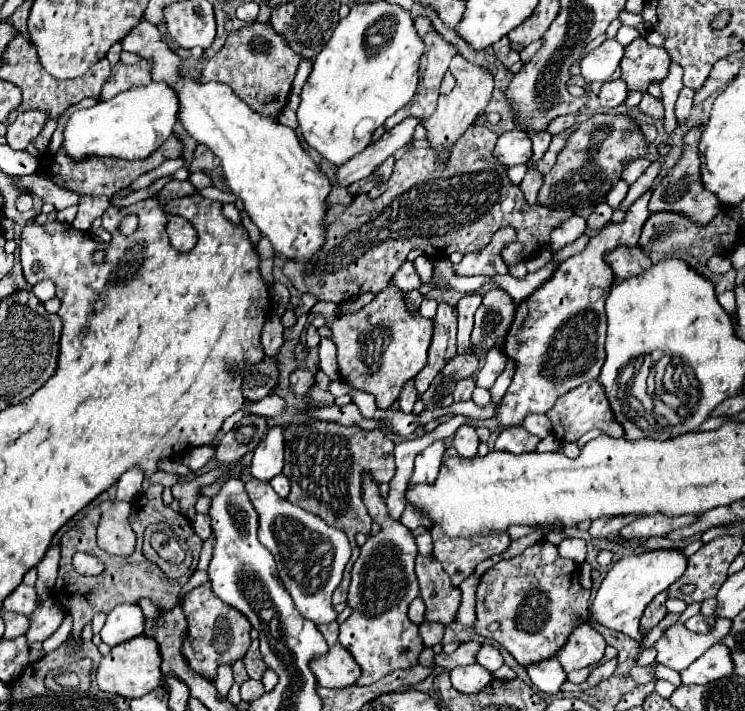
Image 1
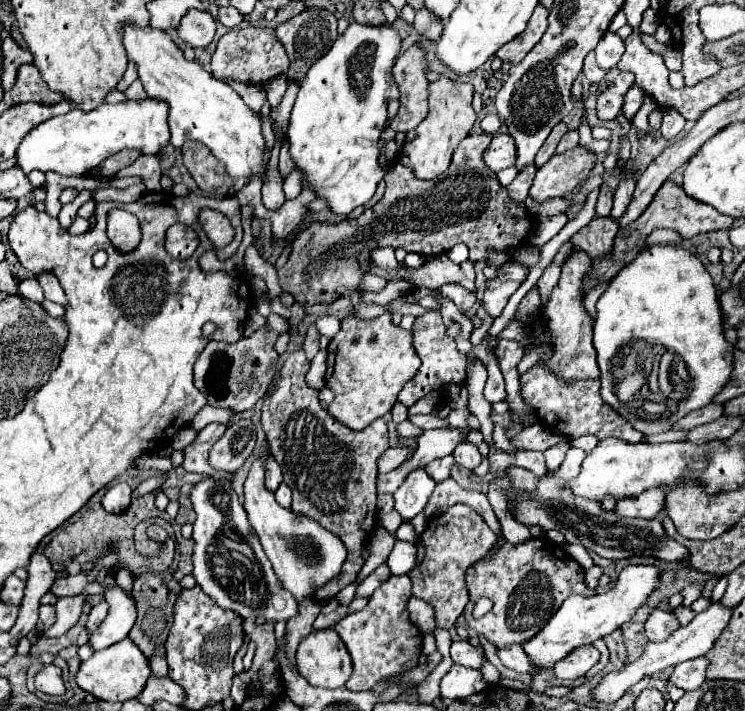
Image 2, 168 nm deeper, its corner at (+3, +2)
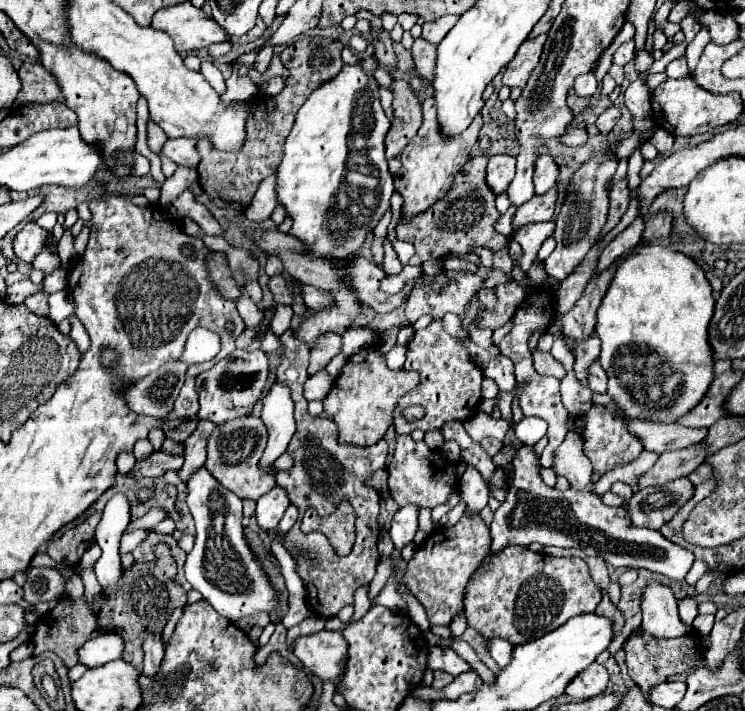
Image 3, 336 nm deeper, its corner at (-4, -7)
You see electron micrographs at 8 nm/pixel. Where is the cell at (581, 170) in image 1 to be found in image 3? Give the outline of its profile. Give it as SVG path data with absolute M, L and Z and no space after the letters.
M550 190L548 194L534 196L526 204L522 204L512 218L512 238L516 236L520 226L550 220L554 214L554 202L556 202L556 190Z

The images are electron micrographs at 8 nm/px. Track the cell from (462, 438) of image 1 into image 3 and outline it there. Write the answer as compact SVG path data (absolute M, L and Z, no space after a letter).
M474 466L466 468L464 476L460 478L458 492L460 492L462 502L466 504L466 512L464 514L480 514L480 510L488 504L486 482L478 474L478 470L474 470Z

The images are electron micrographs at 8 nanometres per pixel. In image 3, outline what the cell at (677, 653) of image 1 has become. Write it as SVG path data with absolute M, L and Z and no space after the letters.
M652 582L642 592L642 628L656 638L678 638L690 632L678 616L676 598L666 584Z

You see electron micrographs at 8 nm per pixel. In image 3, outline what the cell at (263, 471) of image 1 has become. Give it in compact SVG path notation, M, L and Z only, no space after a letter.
M274 486L270 490L270 494L264 494L262 498L258 498L256 502L256 522L260 526L260 530L270 532L276 530L280 518L284 516L286 508L288 508L288 498L286 498L286 490L282 490L280 486Z

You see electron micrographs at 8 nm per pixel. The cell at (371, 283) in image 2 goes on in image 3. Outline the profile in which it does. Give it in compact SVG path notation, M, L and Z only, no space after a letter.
M312 285L301 286L302 298L304 298L304 304L306 308L312 308L312 310L322 310L322 304L326 306L326 296L320 288L314 288Z

